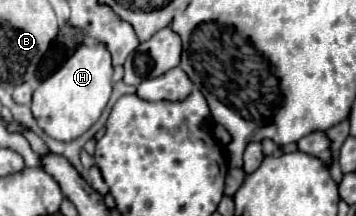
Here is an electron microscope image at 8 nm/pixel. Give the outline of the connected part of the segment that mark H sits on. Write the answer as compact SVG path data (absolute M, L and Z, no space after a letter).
M101 43L79 45L75 55L69 57L55 75L45 79L35 89L31 111L37 125L57 141L73 141L83 133L87 133L91 125L101 117L111 97L111 87L113 87L111 75L113 75L113 65L109 59L109 51L105 51Z

